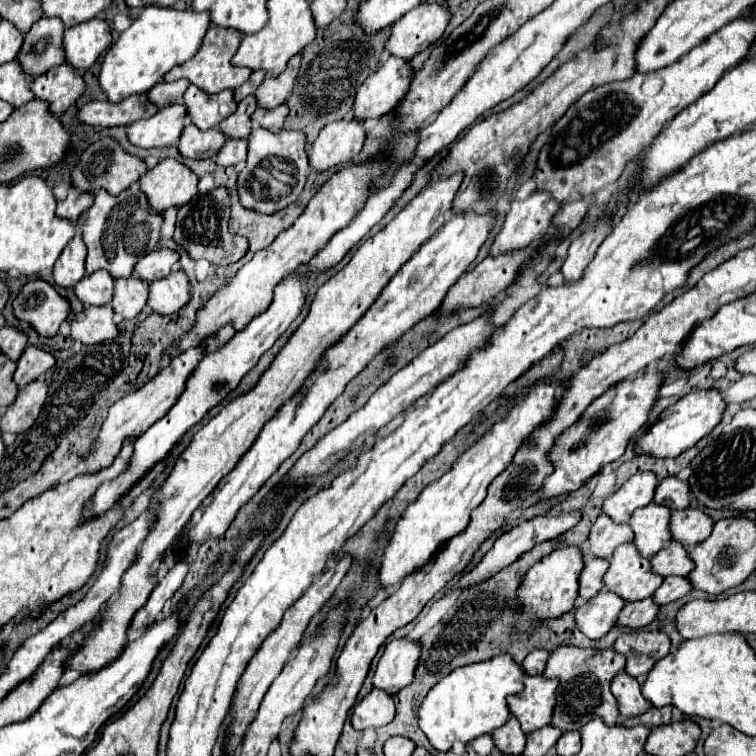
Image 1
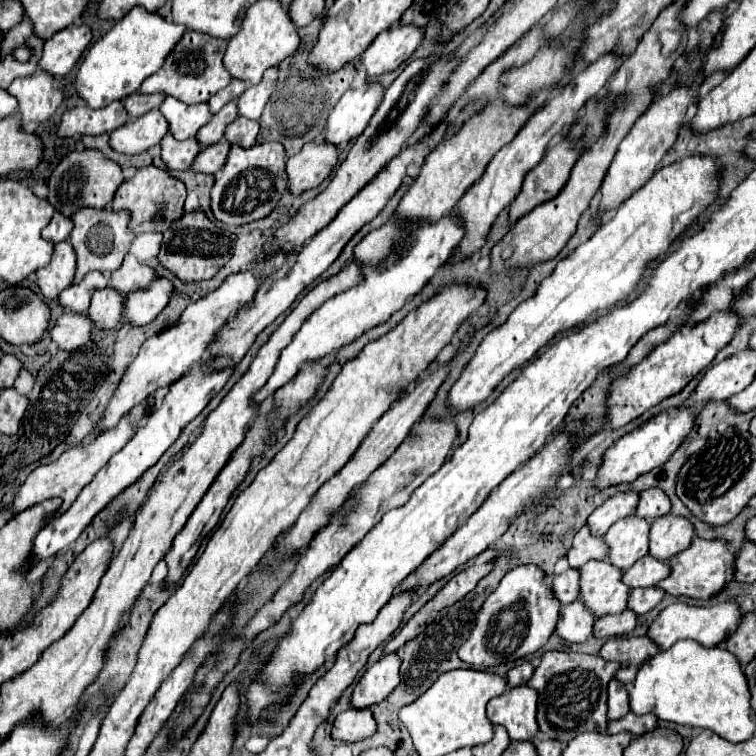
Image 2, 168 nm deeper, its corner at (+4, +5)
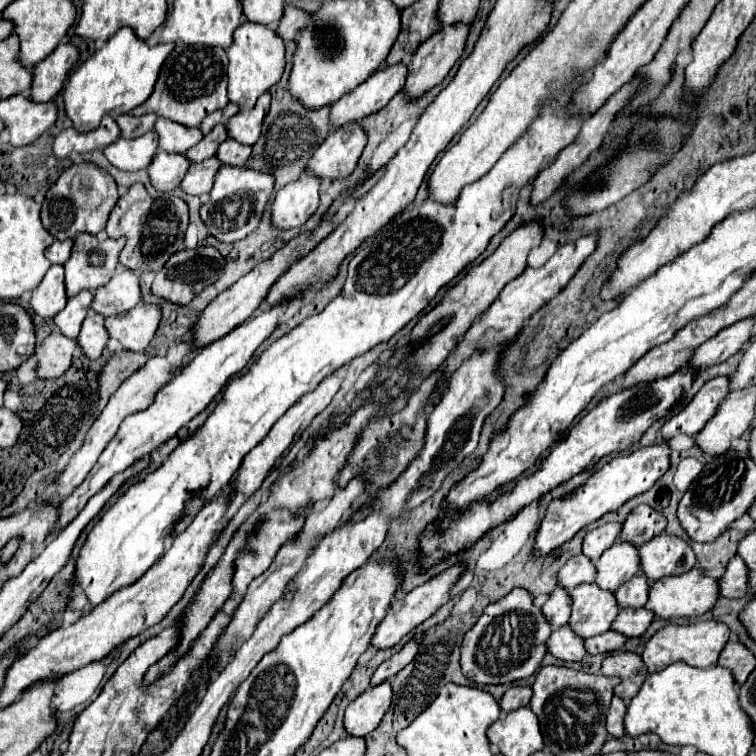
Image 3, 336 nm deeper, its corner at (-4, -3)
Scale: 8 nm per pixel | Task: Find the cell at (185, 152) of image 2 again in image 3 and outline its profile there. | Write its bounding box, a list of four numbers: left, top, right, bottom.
[148,151,190,191]

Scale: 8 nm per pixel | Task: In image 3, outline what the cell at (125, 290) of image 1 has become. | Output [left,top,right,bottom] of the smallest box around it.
[78,311,108,359]

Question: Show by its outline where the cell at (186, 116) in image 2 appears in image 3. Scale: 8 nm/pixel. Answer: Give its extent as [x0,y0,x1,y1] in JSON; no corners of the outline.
[154,117,202,155]

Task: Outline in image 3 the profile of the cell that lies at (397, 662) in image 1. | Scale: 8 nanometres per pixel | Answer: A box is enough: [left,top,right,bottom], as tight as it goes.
[344,681,392,737]

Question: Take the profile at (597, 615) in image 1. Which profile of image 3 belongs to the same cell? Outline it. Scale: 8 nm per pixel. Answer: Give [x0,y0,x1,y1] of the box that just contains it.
[546,625,586,661]

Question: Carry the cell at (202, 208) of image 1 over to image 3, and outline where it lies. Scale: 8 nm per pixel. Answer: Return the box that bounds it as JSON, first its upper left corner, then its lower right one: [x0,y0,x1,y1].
[152,247,224,305]

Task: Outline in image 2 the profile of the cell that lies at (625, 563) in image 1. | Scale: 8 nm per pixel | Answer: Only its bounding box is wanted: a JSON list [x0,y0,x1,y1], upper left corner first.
[580,561,632,615]

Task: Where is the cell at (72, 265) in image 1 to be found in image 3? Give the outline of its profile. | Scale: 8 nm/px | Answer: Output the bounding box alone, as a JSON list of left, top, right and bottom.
[30,265,66,317]

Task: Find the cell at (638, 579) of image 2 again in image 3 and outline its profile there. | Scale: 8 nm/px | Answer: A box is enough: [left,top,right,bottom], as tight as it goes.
[614,575,648,609]

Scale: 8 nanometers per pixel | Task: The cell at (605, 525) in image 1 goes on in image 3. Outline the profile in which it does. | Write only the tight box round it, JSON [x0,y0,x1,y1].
[556,553,594,589]

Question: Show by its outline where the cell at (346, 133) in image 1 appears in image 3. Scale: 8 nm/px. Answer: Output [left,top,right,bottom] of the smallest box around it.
[272,175,320,229]

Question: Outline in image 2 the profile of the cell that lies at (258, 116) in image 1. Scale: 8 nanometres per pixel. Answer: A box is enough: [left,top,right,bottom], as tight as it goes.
[226,117,260,147]

